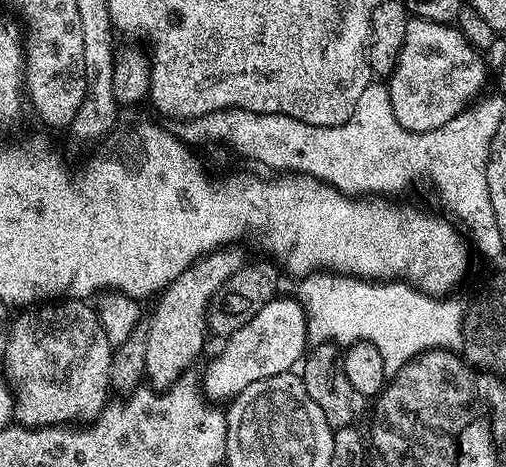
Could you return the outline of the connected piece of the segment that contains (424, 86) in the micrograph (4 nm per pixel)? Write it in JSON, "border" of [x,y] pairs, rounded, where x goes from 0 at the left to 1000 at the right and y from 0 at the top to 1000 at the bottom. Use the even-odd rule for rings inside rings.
{"border":[[[806,39],[789,137],[769,163],[773,223],[789,266],[810,281],[860,281],[925,236],[962,169],[953,122],[903,56]]]}

